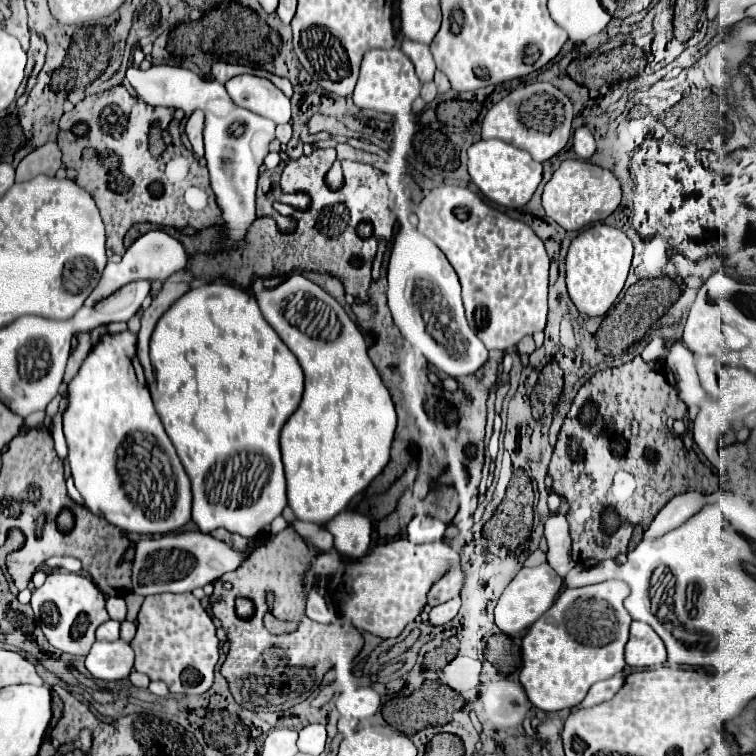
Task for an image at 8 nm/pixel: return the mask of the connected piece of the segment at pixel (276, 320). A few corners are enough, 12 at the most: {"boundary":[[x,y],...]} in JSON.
{"boundary":[[255,296],[305,372],[281,430],[289,508],[325,524],[383,472],[397,416],[361,330],[283,318]]}

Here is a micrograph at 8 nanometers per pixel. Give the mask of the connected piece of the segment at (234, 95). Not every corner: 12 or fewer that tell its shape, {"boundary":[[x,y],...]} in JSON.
{"boundary":[[259,76],[225,84],[237,106],[287,124],[289,98]]}

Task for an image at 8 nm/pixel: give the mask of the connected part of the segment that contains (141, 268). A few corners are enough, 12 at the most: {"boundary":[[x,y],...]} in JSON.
{"boundary":[[149,230],[105,266],[85,300],[95,306],[135,280],[161,280],[189,262],[185,246]]}

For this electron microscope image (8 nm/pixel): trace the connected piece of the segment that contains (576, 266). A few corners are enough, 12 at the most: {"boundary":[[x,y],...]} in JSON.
{"boundary":[[603,222],[573,238],[567,290],[587,316],[619,298],[633,244]]}

